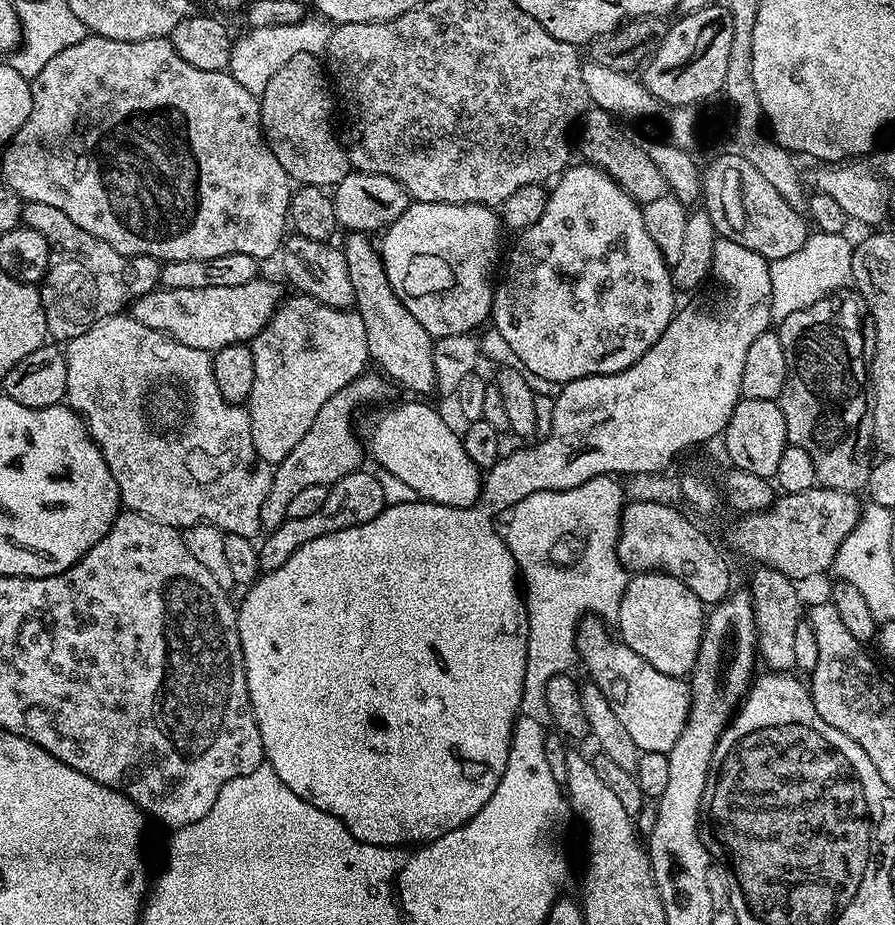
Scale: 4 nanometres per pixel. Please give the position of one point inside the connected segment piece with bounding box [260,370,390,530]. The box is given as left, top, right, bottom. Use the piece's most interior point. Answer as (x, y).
(327, 453)

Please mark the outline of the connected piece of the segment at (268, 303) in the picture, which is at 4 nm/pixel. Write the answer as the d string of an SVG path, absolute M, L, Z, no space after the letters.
M257 278L242 286L206 286L206 290L174 290L159 287L131 301L130 315L150 330L165 332L182 346L215 354L226 346L248 344L270 322L282 303L280 288L268 280Z

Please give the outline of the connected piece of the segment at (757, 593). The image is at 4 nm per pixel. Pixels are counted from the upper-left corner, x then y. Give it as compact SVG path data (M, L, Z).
M756 566L752 572L752 609L756 619L756 646L759 659L765 669L773 672L791 673L796 668L794 662L794 637L797 634L798 626L802 622L802 608L800 612L800 592L797 581L791 580L786 574L782 574L774 568L767 566Z

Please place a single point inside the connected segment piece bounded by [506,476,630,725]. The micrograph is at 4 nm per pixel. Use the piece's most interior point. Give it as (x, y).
(564, 541)

